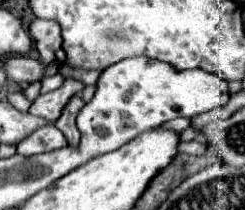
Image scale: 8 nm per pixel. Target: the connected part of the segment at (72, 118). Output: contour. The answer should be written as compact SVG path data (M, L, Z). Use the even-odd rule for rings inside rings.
M72 100L64 108L62 116L54 122L54 126L66 136L66 140L68 140L70 146L78 146L78 142L80 142L80 134L78 134L78 128L76 128L76 116L78 116L80 108L82 108L82 102L74 102Z

